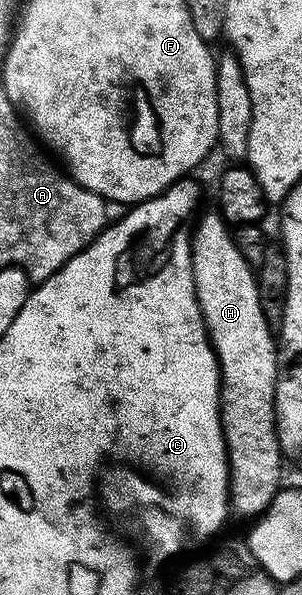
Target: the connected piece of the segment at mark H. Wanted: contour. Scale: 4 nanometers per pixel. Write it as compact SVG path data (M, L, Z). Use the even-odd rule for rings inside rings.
M218 212L205 213L198 218L191 234L191 270L195 280L195 294L207 328L207 338L211 340L215 357L219 361L223 430L231 459L231 508L236 514L239 512L243 517L255 519L271 506L271 501L279 492L279 476L283 473L285 460L275 430L275 381L281 372L277 341L261 311L253 267L243 258L241 251L237 251L235 238L227 222Z

